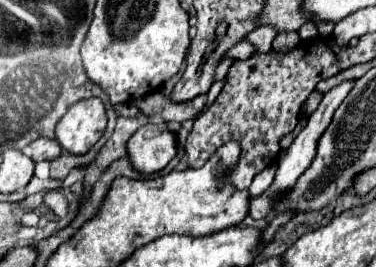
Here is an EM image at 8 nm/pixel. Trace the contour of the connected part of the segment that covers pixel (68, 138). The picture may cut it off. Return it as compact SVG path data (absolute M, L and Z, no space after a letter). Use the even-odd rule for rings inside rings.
M100 99L74 103L56 125L56 141L72 155L86 153L106 129L106 109Z

